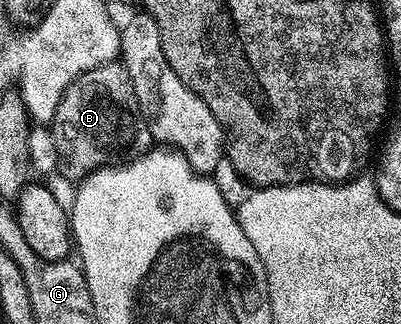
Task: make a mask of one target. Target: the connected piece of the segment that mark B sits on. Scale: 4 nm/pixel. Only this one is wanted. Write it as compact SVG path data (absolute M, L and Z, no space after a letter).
M118 59L100 67L92 67L92 71L80 75L66 88L56 107L52 132L58 156L58 173L73 183L81 183L88 174L104 169L107 165L117 165L140 157L152 145L150 128L140 111L136 91L132 91L132 79L128 79L128 71Z

